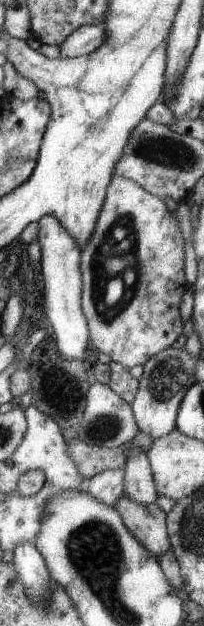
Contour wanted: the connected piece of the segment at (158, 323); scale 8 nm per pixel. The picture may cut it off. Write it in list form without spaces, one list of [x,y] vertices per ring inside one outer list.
[[[113,175],[104,198],[91,240],[82,248],[82,309],[88,322],[90,343],[98,352],[125,368],[143,366],[150,356],[175,343],[183,332],[179,304],[185,290],[185,240],[179,226],[169,216],[165,202],[145,190],[138,182],[123,175]]]

